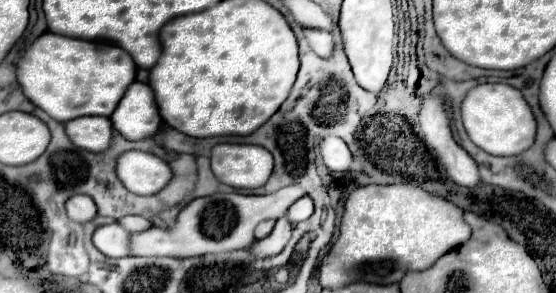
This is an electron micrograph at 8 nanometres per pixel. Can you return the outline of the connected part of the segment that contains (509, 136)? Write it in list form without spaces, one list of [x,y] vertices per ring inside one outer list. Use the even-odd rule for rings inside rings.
[[[480,84],[472,88],[460,106],[462,124],[470,140],[492,156],[514,156],[534,144],[536,120],[520,90],[508,84]]]

